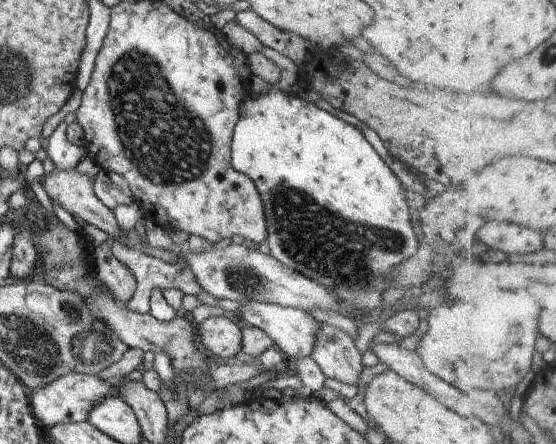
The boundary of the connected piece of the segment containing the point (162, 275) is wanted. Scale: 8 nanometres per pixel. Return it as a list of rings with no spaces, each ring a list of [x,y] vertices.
[[[117,240],[112,241],[112,253],[126,268],[132,273],[136,281],[134,291],[131,297],[125,303],[125,308],[137,314],[147,314],[149,310],[150,291],[153,289],[173,288],[182,291],[184,294],[197,295],[203,291],[202,287],[197,283],[193,272],[189,269],[189,265],[183,263],[181,259],[175,264],[163,262],[159,258],[143,254],[139,249],[126,248]]]

